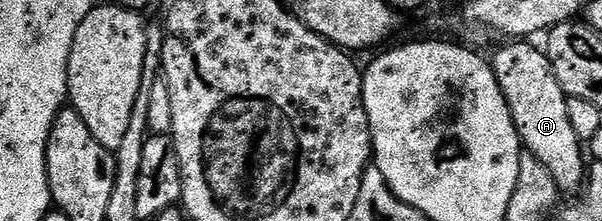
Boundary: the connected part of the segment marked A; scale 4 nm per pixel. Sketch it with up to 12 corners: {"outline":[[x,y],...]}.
{"outline":[[547,51],[490,56],[521,145],[561,193],[586,179],[586,152]]}

